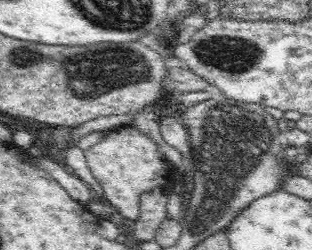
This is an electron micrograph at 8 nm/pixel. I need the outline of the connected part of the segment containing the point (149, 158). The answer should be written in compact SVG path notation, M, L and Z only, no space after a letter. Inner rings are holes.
M116 129L106 141L88 148L85 153L88 167L98 181L103 196L120 215L132 220L139 218L139 197L155 187L170 187L176 183L178 171L170 163L160 161L158 146L140 134L138 129ZM118 131L120 131L120 153L118 153Z

